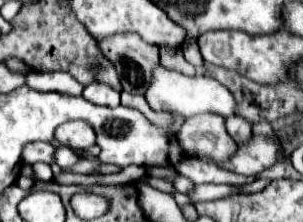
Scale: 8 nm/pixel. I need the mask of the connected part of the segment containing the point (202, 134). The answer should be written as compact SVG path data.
M196 115L186 119L178 141L186 155L206 157L214 163L226 163L238 149L224 129L224 119L220 115Z

